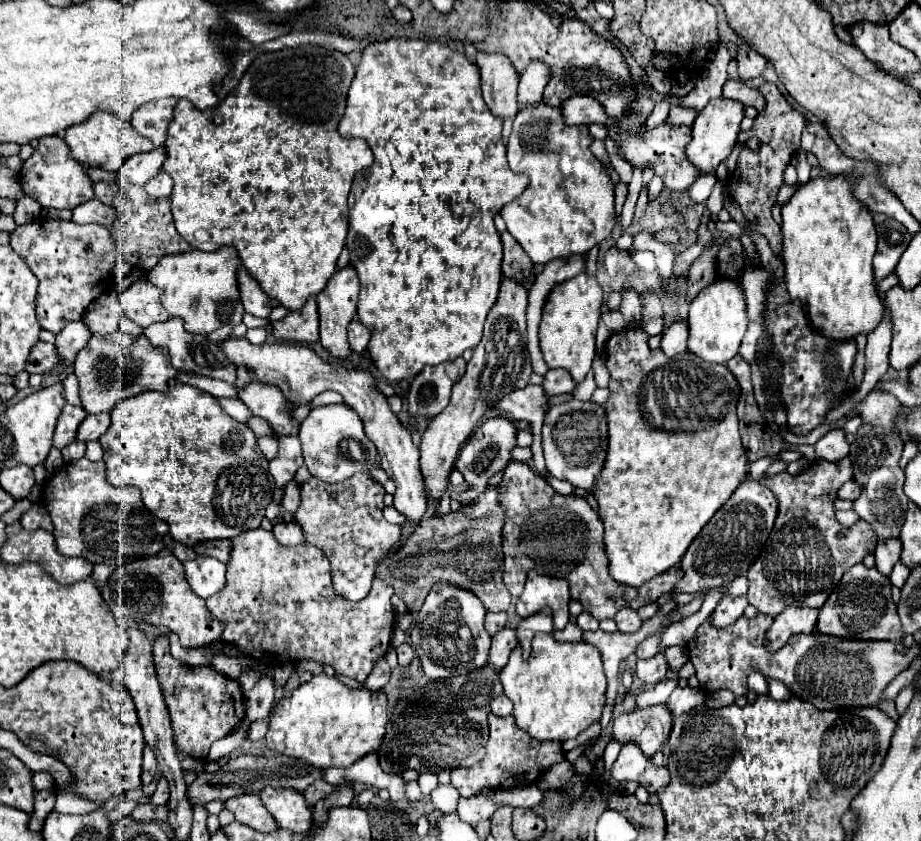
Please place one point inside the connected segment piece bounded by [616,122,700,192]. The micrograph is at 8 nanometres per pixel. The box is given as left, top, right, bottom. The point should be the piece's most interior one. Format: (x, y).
(662, 148)

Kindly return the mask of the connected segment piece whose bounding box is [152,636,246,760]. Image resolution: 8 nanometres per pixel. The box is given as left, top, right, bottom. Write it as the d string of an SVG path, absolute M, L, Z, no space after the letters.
M164 636L154 640L152 654L154 654L156 676L162 686L164 702L170 712L174 742L178 750L182 750L192 758L202 758L202 760L208 758L212 742L226 738L230 732L234 732L246 716L242 690L238 682L224 678L212 666L188 668L180 664L174 656L170 656L170 644Z

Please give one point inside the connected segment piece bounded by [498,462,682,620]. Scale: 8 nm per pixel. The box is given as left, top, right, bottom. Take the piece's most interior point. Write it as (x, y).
(563, 534)

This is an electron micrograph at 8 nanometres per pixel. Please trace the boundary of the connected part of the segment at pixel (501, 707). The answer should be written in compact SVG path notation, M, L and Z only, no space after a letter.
M500 694L498 698L492 700L492 714L496 716L510 716L512 714L512 704L510 704L510 698Z

